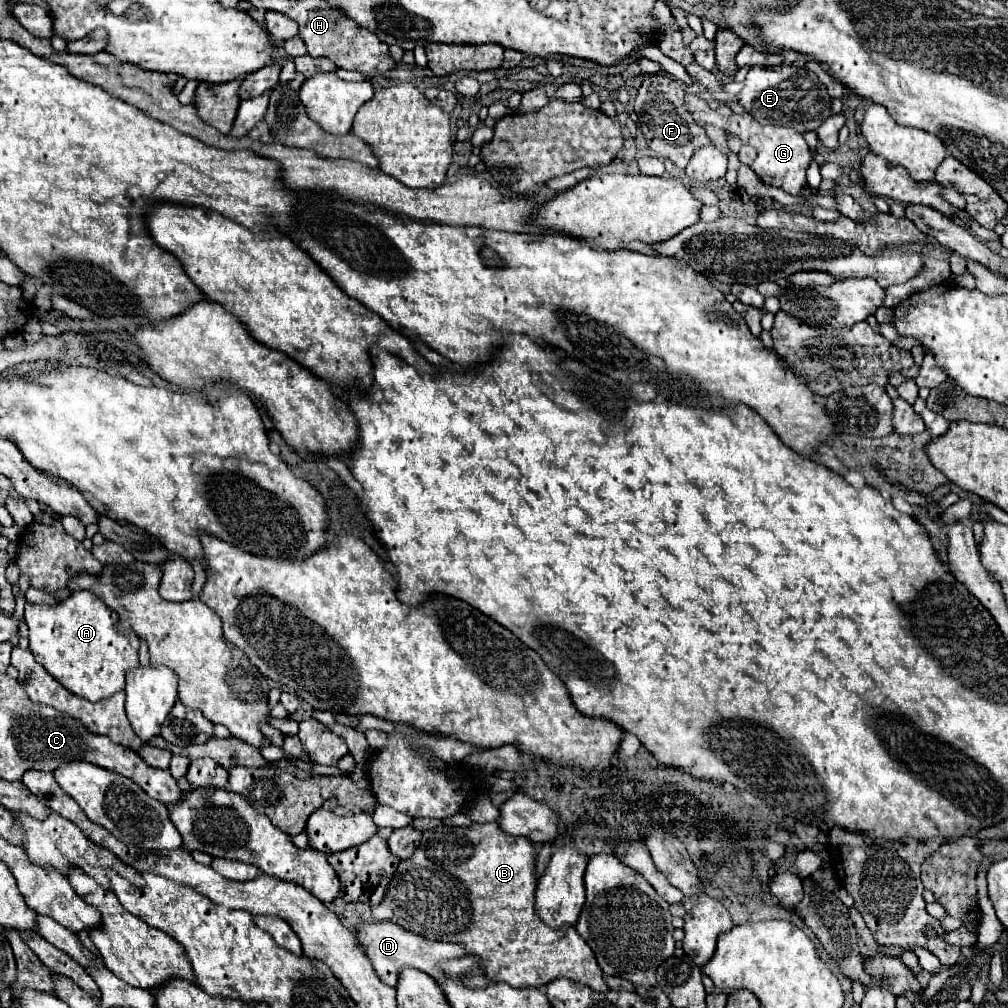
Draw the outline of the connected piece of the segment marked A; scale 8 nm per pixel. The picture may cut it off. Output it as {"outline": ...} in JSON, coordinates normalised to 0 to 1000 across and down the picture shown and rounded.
{"outline":[[[88,586],[70,588],[64,596],[57,598],[57,600],[31,600],[31,598],[27,598],[27,600],[25,600],[25,618],[27,618],[27,622],[29,622],[29,644],[33,646],[35,656],[41,658],[41,660],[47,664],[49,670],[53,670],[55,674],[59,674],[59,678],[61,678],[64,684],[68,684],[70,688],[74,688],[74,689],[78,689],[78,691],[84,691],[84,693],[88,693],[88,695],[100,695],[100,693],[110,691],[110,689],[116,688],[116,686],[122,686],[122,682],[124,682],[124,670],[126,670],[132,662],[138,662],[138,638],[140,638],[138,632],[136,632],[134,628],[130,628],[130,626],[120,626],[120,624],[118,624],[116,610],[114,610],[112,606],[108,606],[108,604],[104,602],[104,598],[100,598],[100,594],[96,594],[96,592],[94,592],[92,588],[88,588]]]}

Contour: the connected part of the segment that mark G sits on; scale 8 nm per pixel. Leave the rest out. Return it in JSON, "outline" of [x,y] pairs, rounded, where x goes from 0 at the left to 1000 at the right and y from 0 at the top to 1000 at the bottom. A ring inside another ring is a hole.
{"outline":[[[682,92],[680,94],[680,106],[684,106],[688,118],[699,126],[699,124],[707,124],[719,132],[725,132],[729,136],[735,138],[737,144],[745,144],[751,150],[751,158],[747,160],[745,168],[753,174],[753,178],[759,184],[767,184],[773,186],[785,193],[797,193],[797,189],[801,188],[801,166],[807,158],[797,134],[793,130],[789,130],[787,126],[769,126],[769,124],[755,124],[751,122],[743,112],[727,112],[725,116],[715,116],[711,114],[711,110],[703,108],[703,104],[689,92]]]}

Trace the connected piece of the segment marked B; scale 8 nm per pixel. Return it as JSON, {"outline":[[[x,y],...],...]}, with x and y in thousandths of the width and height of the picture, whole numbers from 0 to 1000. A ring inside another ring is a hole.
{"outline":[[[469,816],[465,820],[434,820],[420,824],[416,842],[396,856],[386,874],[382,892],[368,902],[372,914],[390,914],[412,928],[457,936],[461,941],[479,951],[481,969],[487,973],[499,973],[513,981],[541,979],[553,969],[578,975],[588,983],[602,983],[598,963],[594,961],[588,943],[570,924],[561,918],[557,922],[543,920],[531,906],[531,866],[529,866],[529,836],[519,830],[501,828],[493,816]]]}

